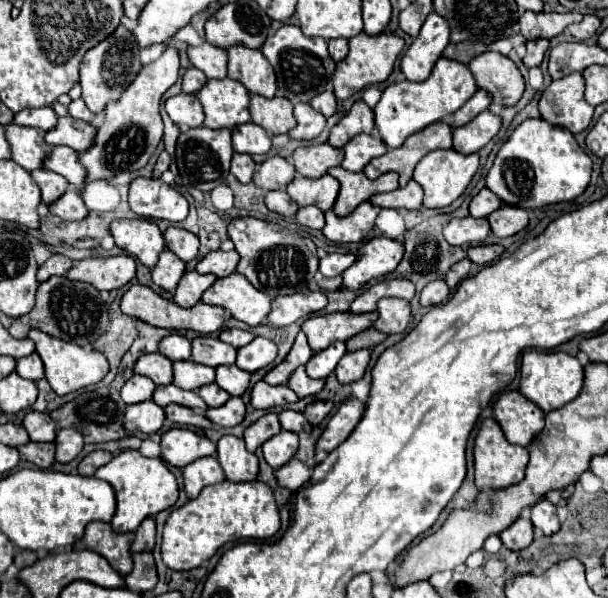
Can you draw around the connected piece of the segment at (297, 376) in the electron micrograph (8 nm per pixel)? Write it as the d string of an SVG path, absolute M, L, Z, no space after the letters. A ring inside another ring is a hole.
M298 367L298 369L292 373L292 377L290 377L290 381L288 381L288 387L294 389L294 393L302 399L302 397L310 397L310 395L320 393L322 387L324 387L324 383L326 383L326 381L322 381L322 379L310 379L310 377L306 375L304 367Z

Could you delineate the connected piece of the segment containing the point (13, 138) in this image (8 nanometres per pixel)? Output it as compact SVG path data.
M6 125L6 137L10 141L12 159L26 171L42 169L46 155L50 155L50 145L44 141L44 133L32 127Z

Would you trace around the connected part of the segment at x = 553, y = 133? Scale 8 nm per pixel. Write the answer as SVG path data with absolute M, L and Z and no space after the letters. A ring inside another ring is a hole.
M526 119L496 153L494 165L486 175L486 187L506 205L538 209L576 199L586 191L590 175L592 159L570 131L550 125L544 119Z

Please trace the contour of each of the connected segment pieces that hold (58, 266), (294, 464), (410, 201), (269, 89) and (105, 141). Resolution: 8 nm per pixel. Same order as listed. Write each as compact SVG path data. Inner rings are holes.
M52 255L40 269L38 269L38 281L46 281L54 275L66 275L68 269L72 267L72 261L64 255Z
M298 459L288 461L284 467L280 467L276 471L276 479L282 487L290 489L290 491L298 491L302 485L308 483L310 479L310 467Z
M412 179L406 187L374 195L370 203L378 207L392 207L392 209L418 209L422 207L422 187Z
M242 45L228 49L228 77L240 81L250 93L274 97L276 75L260 49L246 49Z
M166 47L156 61L140 69L140 75L130 83L130 87L124 91L120 101L108 103L108 107L104 109L106 121L98 129L96 143L88 151L80 153L82 165L88 171L88 181L112 179L124 171L124 165L126 171L132 173L142 169L150 161L152 153L162 141L162 131L164 131L158 111L160 99L176 83L176 79L178 79L178 49Z

